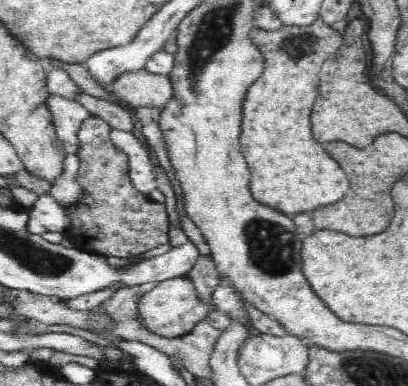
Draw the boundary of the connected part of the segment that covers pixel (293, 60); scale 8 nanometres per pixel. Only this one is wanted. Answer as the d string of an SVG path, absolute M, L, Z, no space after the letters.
M319 17L317 21L305 27L283 25L277 31L265 31L253 27L250 38L265 58L265 71L261 79L251 85L245 97L245 103L243 103L241 151L251 169L251 193L253 193L254 200L261 205L279 209L281 213L289 216L313 211L317 207L339 201L348 192L350 181L347 181L337 161L331 159L325 153L325 149L313 139L309 117L313 111L313 103L317 99L321 65L332 52L336 52L337 48L341 47L343 36L331 26L325 25Z

